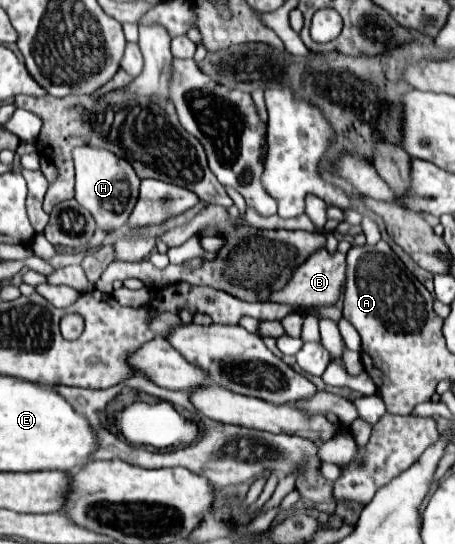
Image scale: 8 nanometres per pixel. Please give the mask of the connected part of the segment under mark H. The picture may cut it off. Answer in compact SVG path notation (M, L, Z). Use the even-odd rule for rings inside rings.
M77 146L73 150L73 164L75 164L75 200L87 208L97 226L105 230L121 228L131 210L135 208L139 196L139 176L135 174L133 166L125 160L115 156L113 152L97 146Z

